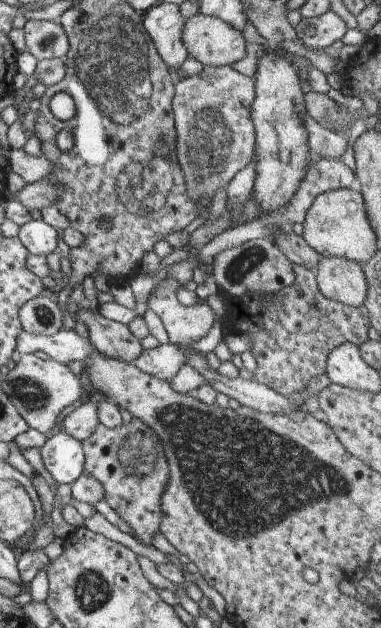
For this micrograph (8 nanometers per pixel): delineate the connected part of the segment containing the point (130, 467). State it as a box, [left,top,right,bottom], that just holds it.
[81,418,169,544]

